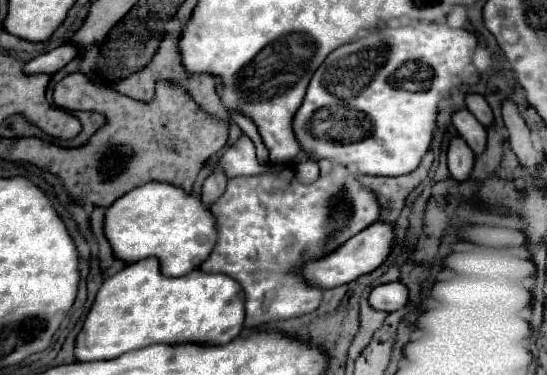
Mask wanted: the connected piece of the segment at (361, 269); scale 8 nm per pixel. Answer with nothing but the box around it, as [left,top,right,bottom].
[301,221,395,289]

